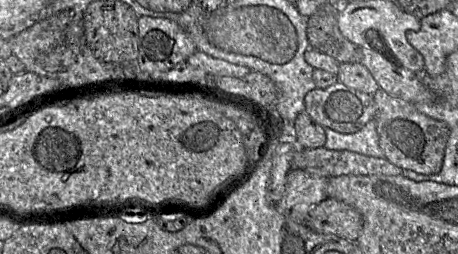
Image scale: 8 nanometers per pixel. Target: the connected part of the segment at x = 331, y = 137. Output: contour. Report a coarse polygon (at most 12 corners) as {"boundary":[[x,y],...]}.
{"boundary":[[376,122],[340,134],[324,128],[324,147],[384,158]]}

